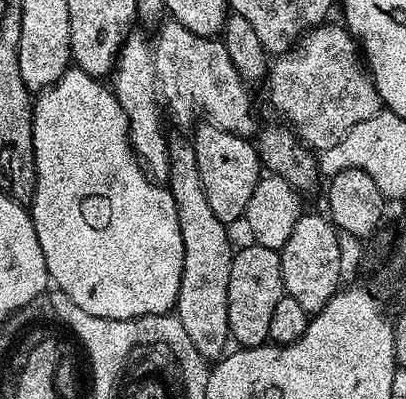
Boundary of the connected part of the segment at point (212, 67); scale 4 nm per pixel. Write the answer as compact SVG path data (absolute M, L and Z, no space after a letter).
M167 21L158 28L159 32L156 33L152 39L146 39L143 35L138 33L132 33L127 36L125 42L123 42L123 48L119 51L119 59L115 63L115 70L113 72L113 90L117 101L121 105L121 109L125 109L125 117L128 123L131 125L131 148L135 151L136 157L139 162L143 164L144 171L156 181L166 180L167 174L171 169L171 157L170 157L170 146L169 146L169 135L163 132L163 103L171 103L175 98L180 95L183 98L183 107L187 111L203 111L204 120L209 121L210 126L220 127L226 131L234 131L236 135L244 137L251 137L256 134L257 126L255 127L255 115L251 112L251 95L249 92L248 84L243 82L242 77L237 73L237 69L233 67L233 61L229 61L229 52L226 51L225 45L223 44L222 38L219 37L201 37L197 33L189 33L189 29L185 29L185 25L174 21Z

